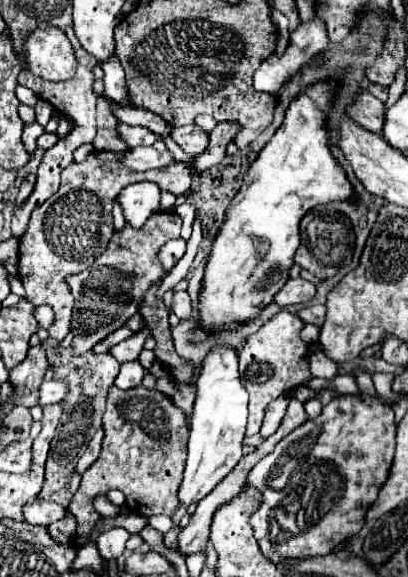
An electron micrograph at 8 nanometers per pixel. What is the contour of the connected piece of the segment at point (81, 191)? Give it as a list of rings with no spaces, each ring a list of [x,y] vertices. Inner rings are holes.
[[[93,151],[93,153],[87,155],[85,161],[65,167],[61,171],[59,191],[53,197],[49,197],[43,205],[39,205],[39,209],[35,209],[35,213],[31,213],[29,229],[19,239],[19,263],[17,263],[17,269],[19,269],[19,279],[21,279],[23,287],[25,287],[25,299],[29,303],[33,303],[35,307],[37,305],[53,307],[55,320],[48,329],[49,336],[53,339],[63,341],[69,333],[69,325],[71,325],[75,299],[73,299],[65,279],[71,273],[81,273],[83,269],[87,269],[95,261],[95,257],[105,251],[105,247],[107,247],[107,243],[109,243],[109,239],[113,235],[111,207],[113,207],[113,199],[119,195],[119,191],[123,187],[131,185],[131,183],[137,183],[137,181],[157,183],[161,187],[161,191],[169,191],[173,195],[183,195],[191,187],[191,173],[183,163],[169,165],[167,169],[153,169],[153,171],[137,173],[137,171],[123,165],[123,155],[125,155],[125,151]]]

